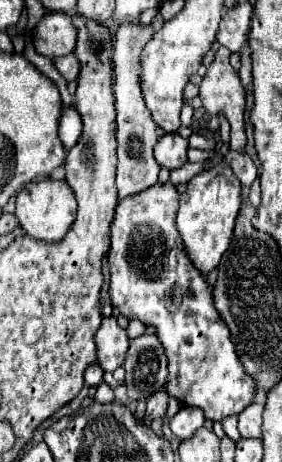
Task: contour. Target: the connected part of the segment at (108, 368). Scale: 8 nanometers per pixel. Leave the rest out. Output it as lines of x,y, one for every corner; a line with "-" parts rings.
114,316
102,320
102,326
96,334
96,346
98,364
104,368
104,372
114,372
118,366
124,364
130,340
126,330
118,326
118,320

